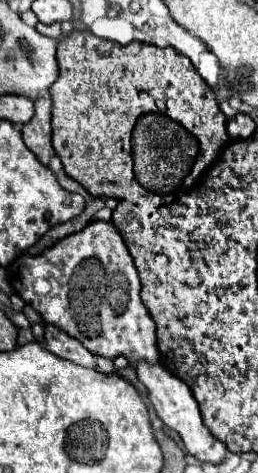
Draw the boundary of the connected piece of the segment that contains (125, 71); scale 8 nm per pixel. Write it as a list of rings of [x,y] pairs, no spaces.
[[[39,22],[35,28],[57,40],[59,78],[49,90],[53,98],[53,148],[67,176],[77,180],[91,196],[127,200],[151,208],[171,204],[171,196],[153,196],[153,192],[145,192],[145,188],[133,180],[129,132],[133,130],[133,120],[137,120],[141,112],[157,112],[157,100],[163,100],[165,114],[185,124],[201,144],[197,164],[193,164],[189,186],[185,188],[191,188],[197,178],[203,176],[219,156],[219,148],[229,142],[227,116],[221,112],[213,90],[195,72],[187,56],[181,56],[173,48],[159,48],[143,42],[123,46],[97,38],[89,30],[73,30],[63,36],[57,22]]]

